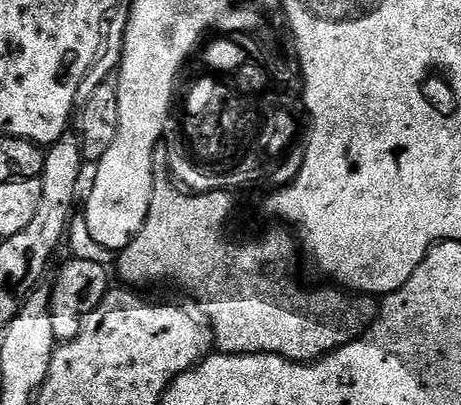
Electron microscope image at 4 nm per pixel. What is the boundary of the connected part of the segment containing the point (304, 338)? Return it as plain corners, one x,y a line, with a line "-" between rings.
164,137
155,143
154,154
151,155
153,185
147,219
132,237
131,243
118,252
117,263
113,266
122,286
144,289
143,287
165,281
169,285
178,285
205,308
204,320
213,331
213,344
226,355
273,353
288,361
312,363
335,352
340,345
359,339
372,327
377,320
379,308
372,296
350,295
341,287
308,289
297,282
293,268
297,265
297,257
299,258
299,246
288,228
269,227
264,230
266,233
261,233
250,241
236,241
229,234
231,225
226,220
230,211
229,196
223,193
213,193
211,197
180,194
176,180
169,172
166,152
170,148
168,138

